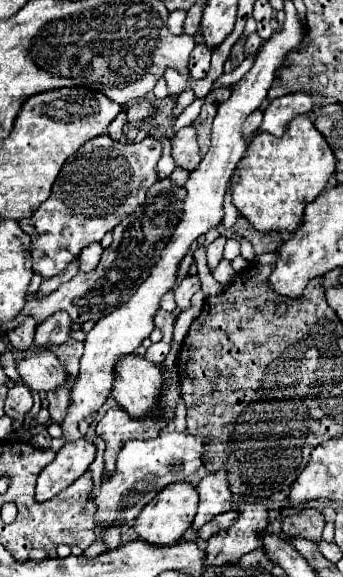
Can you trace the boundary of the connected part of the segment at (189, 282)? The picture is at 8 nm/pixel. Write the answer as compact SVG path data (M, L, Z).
M187 275L173 291L175 295L175 303L177 307L183 311L191 305L191 297L201 289L201 283L199 283L199 277L197 275Z

